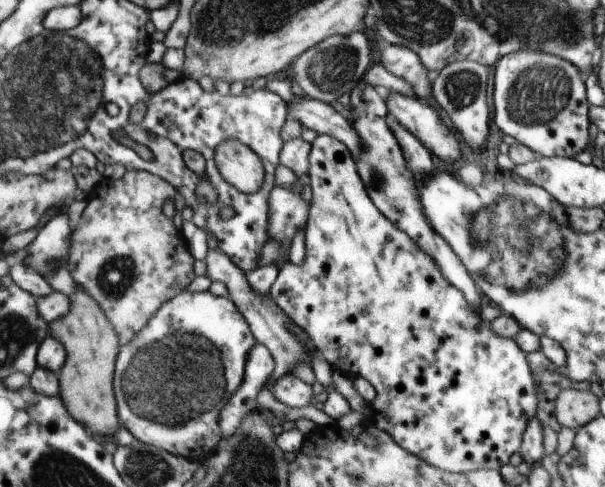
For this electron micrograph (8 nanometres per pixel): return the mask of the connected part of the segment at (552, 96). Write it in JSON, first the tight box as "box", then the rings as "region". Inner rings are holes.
{"box":[491,50,589,158],"region":[[[521,50],[515,54],[507,54],[507,58],[505,55],[499,58],[491,69],[493,70],[491,96],[494,125],[506,140],[523,144],[528,150],[541,157],[573,158],[575,152],[589,148],[586,84],[583,84],[581,74],[573,63],[543,51]]]}

